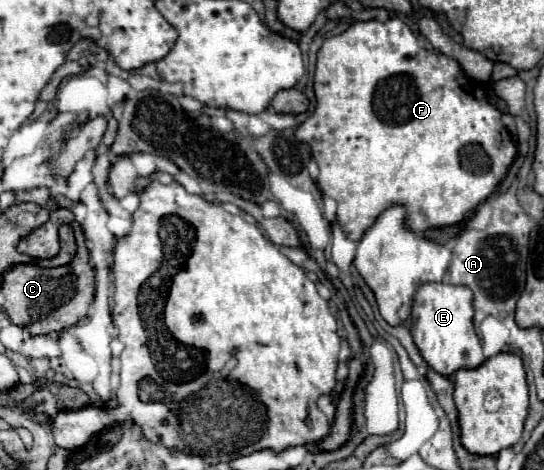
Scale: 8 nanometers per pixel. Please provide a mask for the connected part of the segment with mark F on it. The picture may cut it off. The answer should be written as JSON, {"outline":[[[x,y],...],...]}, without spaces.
{"outline":[[[399,17],[385,23],[355,21],[341,35],[325,39],[317,53],[313,87],[317,109],[295,129],[295,137],[311,145],[311,155],[319,165],[317,185],[323,195],[337,201],[337,221],[355,243],[391,205],[405,209],[405,225],[411,231],[465,221],[467,213],[497,189],[517,155],[511,136],[507,139],[501,113],[487,101],[485,89],[479,83],[469,83],[453,59],[423,49]]]}

